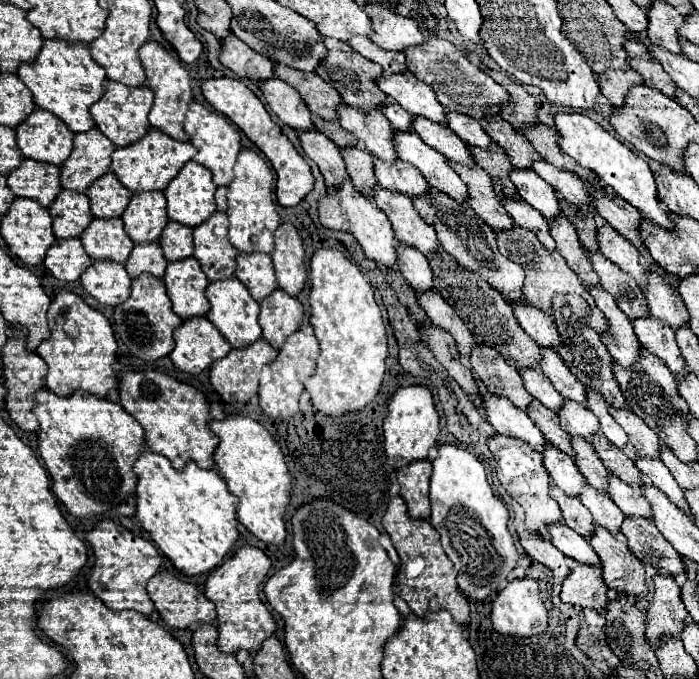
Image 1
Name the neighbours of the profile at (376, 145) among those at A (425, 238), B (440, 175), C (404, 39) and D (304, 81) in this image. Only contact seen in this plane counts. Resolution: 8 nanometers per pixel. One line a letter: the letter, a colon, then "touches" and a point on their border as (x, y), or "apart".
A: apart
B: touches (394, 144)
C: apart
D: touches (337, 109)

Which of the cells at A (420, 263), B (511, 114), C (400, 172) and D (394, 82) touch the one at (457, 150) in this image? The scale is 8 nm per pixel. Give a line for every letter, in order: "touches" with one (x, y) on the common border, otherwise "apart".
A: apart
B: apart
C: apart
D: touches (429, 118)

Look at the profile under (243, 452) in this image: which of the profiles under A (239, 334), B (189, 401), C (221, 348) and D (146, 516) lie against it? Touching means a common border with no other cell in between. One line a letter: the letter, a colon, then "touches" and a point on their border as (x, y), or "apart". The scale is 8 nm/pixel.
A: apart
B: touches (217, 443)
C: apart
D: touches (229, 492)

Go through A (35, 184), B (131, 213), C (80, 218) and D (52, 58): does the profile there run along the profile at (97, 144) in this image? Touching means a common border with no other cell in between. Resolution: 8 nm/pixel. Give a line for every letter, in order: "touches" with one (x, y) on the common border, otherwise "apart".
A: touches (60, 178)
B: apart
C: touches (74, 190)
D: touches (85, 131)

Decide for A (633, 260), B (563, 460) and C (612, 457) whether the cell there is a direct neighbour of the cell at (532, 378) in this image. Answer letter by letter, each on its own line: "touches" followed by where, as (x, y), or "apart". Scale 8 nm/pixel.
A: apart
B: apart
C: apart

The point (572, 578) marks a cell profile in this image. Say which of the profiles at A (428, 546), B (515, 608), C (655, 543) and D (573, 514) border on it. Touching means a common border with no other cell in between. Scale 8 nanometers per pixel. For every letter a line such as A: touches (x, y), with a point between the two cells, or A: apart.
A: apart
B: apart
C: apart
D: apart

